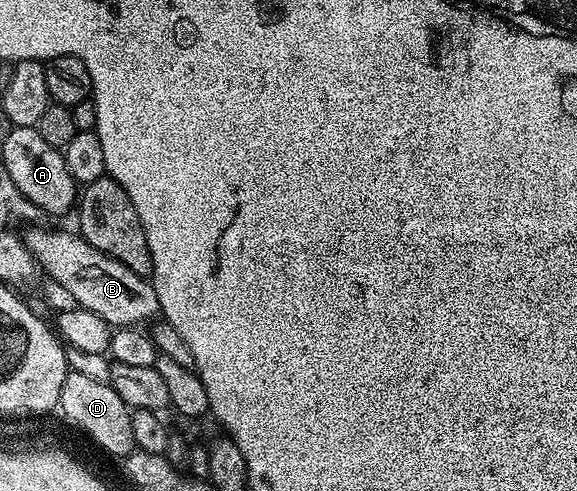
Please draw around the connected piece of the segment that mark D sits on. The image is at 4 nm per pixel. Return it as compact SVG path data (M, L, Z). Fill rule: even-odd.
M68 371L65 386L61 386L61 398L58 411L71 424L76 424L93 443L104 448L111 456L126 458L129 453L136 451L133 438L132 409L121 402L121 394L113 390L109 382L99 382L88 375Z

